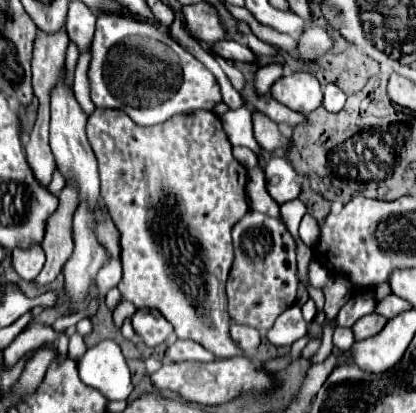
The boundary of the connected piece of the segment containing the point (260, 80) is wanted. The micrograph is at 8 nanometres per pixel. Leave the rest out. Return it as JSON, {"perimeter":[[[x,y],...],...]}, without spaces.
{"perimeter":[[[267,63],[263,67],[257,69],[255,73],[255,81],[253,81],[253,89],[257,95],[267,95],[269,87],[283,75],[283,65],[281,63]]]}

